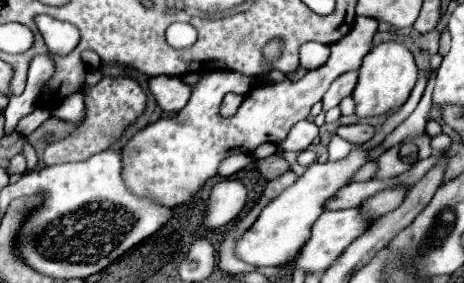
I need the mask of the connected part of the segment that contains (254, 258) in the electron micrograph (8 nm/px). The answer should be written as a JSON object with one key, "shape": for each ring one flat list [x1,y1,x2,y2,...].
{"shape":[[354,149,348,157,336,161,336,163,312,163,306,173,286,191,280,193,274,201,270,201,260,217,254,221,254,225,236,241,234,255,250,265,284,265,296,251,300,249,300,243,308,239,308,231,312,223,318,219,324,207,324,199,332,197,338,187,344,187,346,181,366,163,366,151]]}

